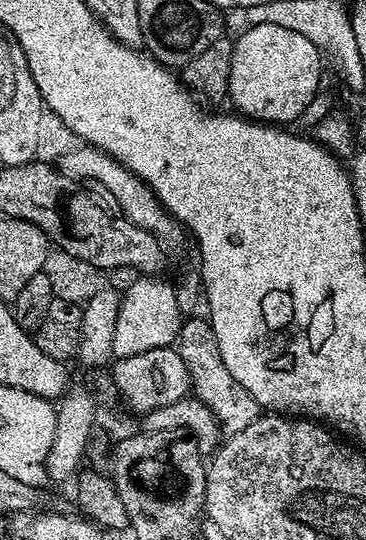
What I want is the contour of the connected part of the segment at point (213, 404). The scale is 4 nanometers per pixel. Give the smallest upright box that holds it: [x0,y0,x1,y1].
[176,319,260,433]

